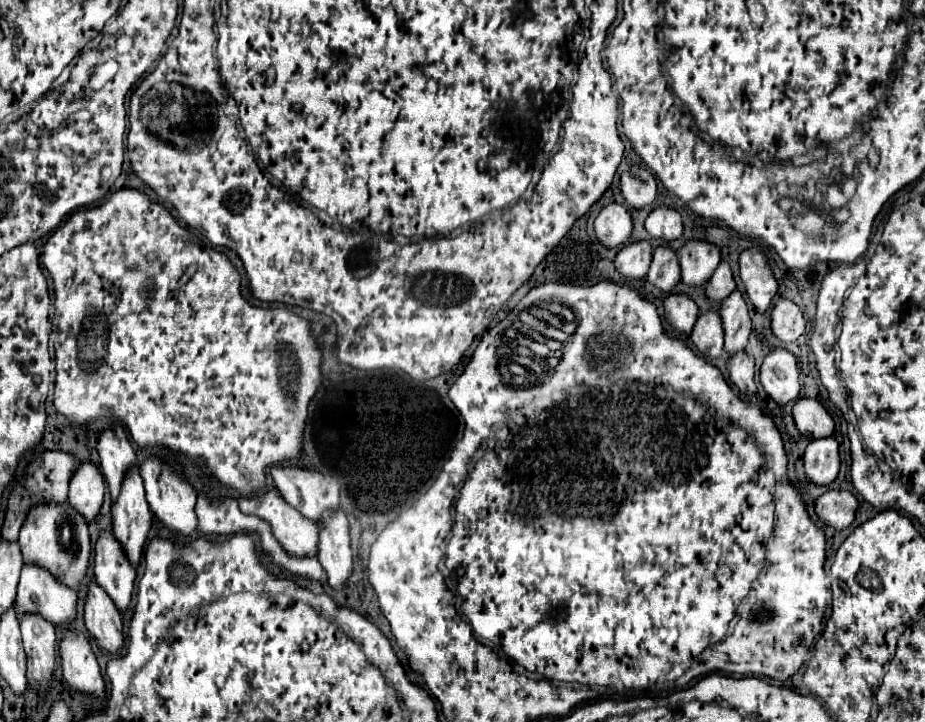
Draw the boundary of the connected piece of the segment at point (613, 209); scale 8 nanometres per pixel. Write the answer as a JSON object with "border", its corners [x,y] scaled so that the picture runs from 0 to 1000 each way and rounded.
{"border":[[[659,283],[649,291],[642,307],[642,321],[653,343],[670,343],[683,324],[683,302],[675,285]]]}

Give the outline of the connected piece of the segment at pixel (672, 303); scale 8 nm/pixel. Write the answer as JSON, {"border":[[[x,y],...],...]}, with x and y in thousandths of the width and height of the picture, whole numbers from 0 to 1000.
{"border":[[[724,407],[718,416],[718,443],[729,460],[744,468],[755,443],[755,424],[742,407]]]}

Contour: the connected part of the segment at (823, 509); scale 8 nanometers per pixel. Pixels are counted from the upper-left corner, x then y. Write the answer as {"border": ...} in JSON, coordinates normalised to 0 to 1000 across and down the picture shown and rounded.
{"border":[[[895,679],[882,693],[880,709],[893,729],[902,734],[912,734],[921,726],[925,701],[928,695],[917,679]]]}

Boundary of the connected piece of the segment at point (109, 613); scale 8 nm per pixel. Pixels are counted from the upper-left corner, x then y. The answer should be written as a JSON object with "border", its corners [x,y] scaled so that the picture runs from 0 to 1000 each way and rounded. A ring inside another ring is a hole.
{"border":[[[99,806],[95,817],[91,861],[108,900],[121,909],[130,906],[130,900],[134,898],[132,853],[123,839],[123,834],[115,825],[115,820],[104,806]]]}

